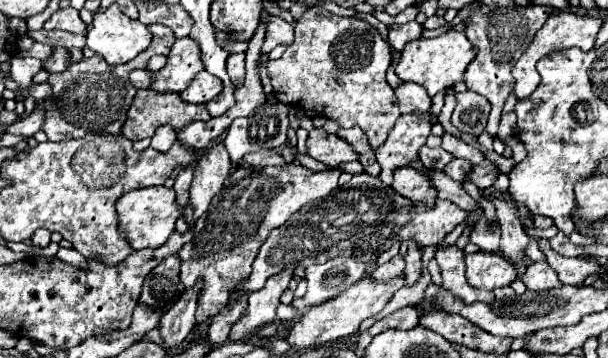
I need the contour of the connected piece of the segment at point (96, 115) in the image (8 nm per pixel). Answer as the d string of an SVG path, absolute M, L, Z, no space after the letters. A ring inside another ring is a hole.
M152 24L149 29L154 35L150 50L144 50L142 54L138 54L136 58L126 64L110 66L108 62L104 62L104 58L92 56L92 58L74 62L62 74L50 74L48 82L54 88L54 96L50 102L44 104L46 122L42 126L48 140L62 142L62 140L70 140L70 138L84 138L86 134L120 134L122 122L126 120L126 112L136 94L136 90L128 78L130 72L134 68L144 68L148 64L148 60L156 54L168 54L172 48L172 42L176 42L176 36L167 26Z

